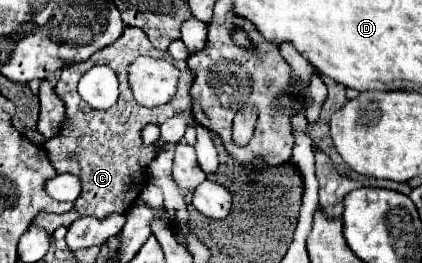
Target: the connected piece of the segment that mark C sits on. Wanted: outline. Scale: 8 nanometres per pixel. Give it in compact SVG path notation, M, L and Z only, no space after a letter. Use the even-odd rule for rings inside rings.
M126 27L124 33L108 47L96 51L88 61L84 63L72 63L66 65L62 69L62 75L58 79L56 85L56 95L64 101L66 105L66 119L64 125L60 127L60 133L52 139L48 139L44 143L48 157L56 169L56 173L70 173L76 175L82 181L82 193L80 197L74 201L74 209L62 215L56 213L38 213L32 221L32 225L44 229L48 235L52 235L58 227L68 227L70 223L74 223L80 217L96 217L96 219L104 219L112 213L120 213L124 215L136 201L136 197L142 193L144 183L148 179L148 163L154 159L159 153L159 149L154 149L152 145L142 145L140 139L140 131L148 125L148 123L164 123L168 117L174 117L178 113L190 111L192 109L192 101L190 101L190 85L192 85L192 73L186 67L186 61L173 60L173 64L179 70L178 91L172 97L170 103L166 103L162 109L146 109L142 105L136 105L136 99L132 97L132 89L130 85L124 81L124 73L128 69L128 65L140 57L164 57L166 61L172 61L172 57L166 51L158 51L148 37L144 37L142 29L132 29ZM94 65L108 65L120 81L120 99L118 103L108 109L108 111L96 111L90 109L82 97L76 91L78 79L82 77L82 73Z

